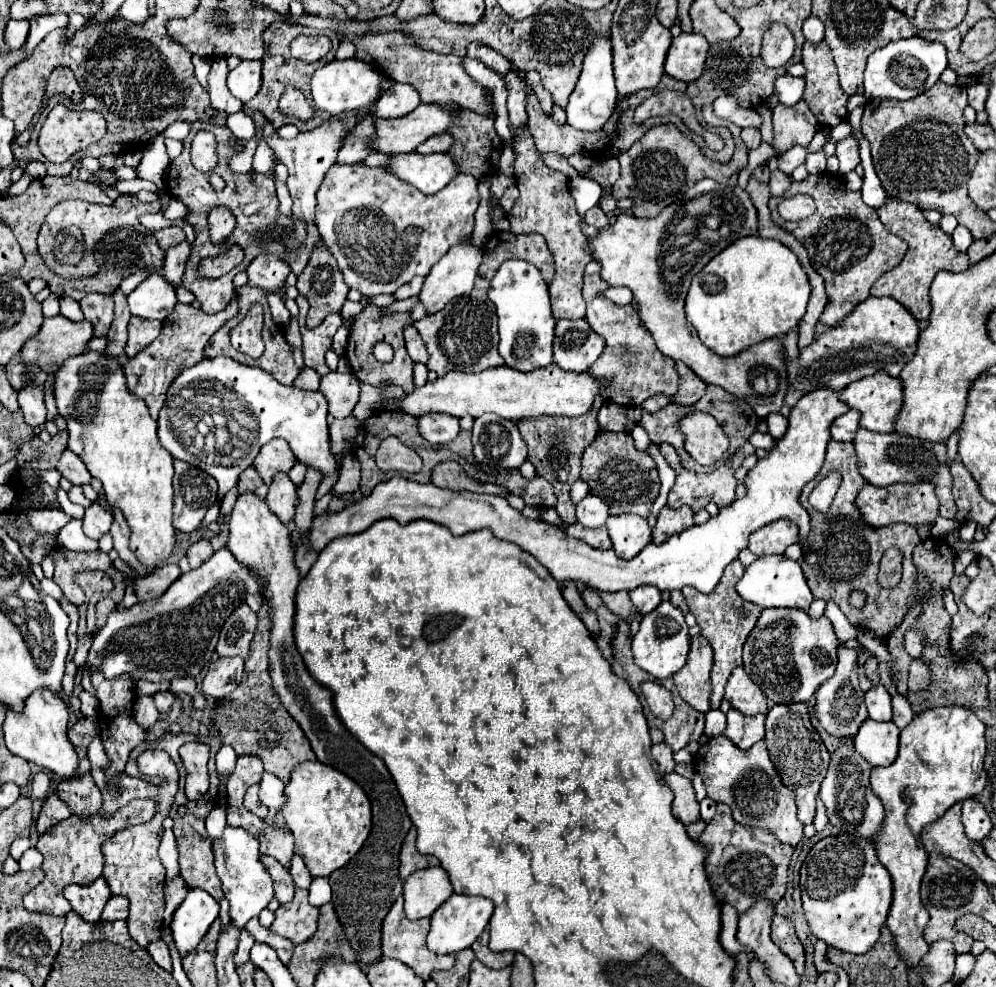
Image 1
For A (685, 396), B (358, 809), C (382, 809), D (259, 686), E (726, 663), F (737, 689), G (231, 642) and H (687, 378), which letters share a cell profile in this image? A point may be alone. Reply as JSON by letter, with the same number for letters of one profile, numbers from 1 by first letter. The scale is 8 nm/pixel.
{"A":1,"B":2,"C":3,"D":4,"E":5,"F":6,"G":7,"H":1}

